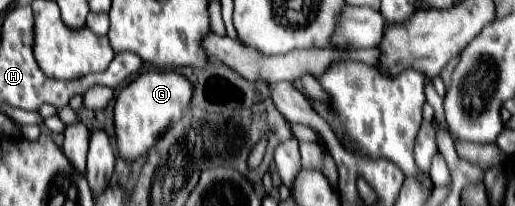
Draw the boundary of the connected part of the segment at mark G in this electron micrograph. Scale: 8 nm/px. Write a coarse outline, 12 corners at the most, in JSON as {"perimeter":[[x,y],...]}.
{"perimeter":[[143,71],[115,99],[119,155],[133,161],[183,117],[193,83]]}

